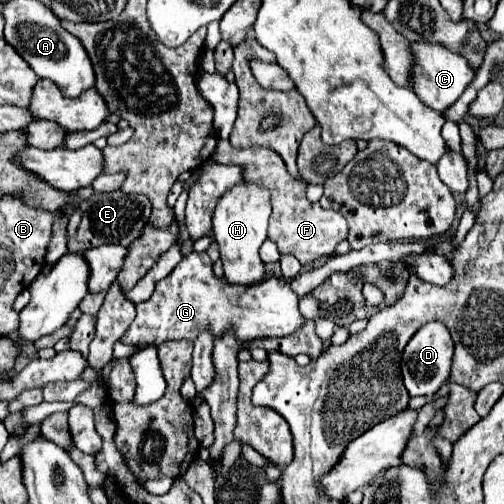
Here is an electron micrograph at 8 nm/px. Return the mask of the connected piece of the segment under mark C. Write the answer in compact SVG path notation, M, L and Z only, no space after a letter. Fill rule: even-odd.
M415 42L413 44L413 54L419 60L417 62L419 66L415 68L413 92L421 98L421 102L425 102L427 106L431 106L437 112L443 112L445 108L455 104L455 100L469 88L469 84L475 78L475 68L469 66L469 62L461 54L455 54L455 52L445 50L441 46Z

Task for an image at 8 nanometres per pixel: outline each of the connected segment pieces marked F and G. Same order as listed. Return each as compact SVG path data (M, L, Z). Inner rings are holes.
M219 142L217 150L211 156L219 164L239 164L245 170L245 180L253 184L261 184L271 194L271 218L269 218L269 240L273 240L279 248L279 254L295 256L303 268L313 266L319 258L331 258L337 244L347 240L347 222L335 210L321 208L319 202L309 202L305 196L307 184L303 180L293 178L281 156L269 148L247 148L237 150L229 142Z
M191 252L175 266L175 270L167 278L157 282L155 292L151 294L147 302L137 304L137 318L133 320L133 326L129 334L125 334L123 342L125 344L143 342L143 344L155 344L155 346L167 340L193 342L199 336L199 332L205 332L205 330L209 330L213 336L223 336L225 332L235 330L235 338L239 342L247 342L247 340L255 340L263 336L285 336L285 334L293 334L297 326L301 326L301 312L297 308L297 300L299 296L291 290L285 278L267 278L267 282L261 282L251 288L229 286L223 278L213 276L211 258L207 256L207 252Z

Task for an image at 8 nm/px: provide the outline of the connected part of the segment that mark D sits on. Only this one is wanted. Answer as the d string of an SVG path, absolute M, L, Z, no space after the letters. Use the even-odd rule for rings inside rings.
M429 322L421 326L405 346L401 358L401 374L405 388L409 390L409 396L433 396L443 386L443 382L449 380L451 358L453 358L453 340L447 326L441 322Z

